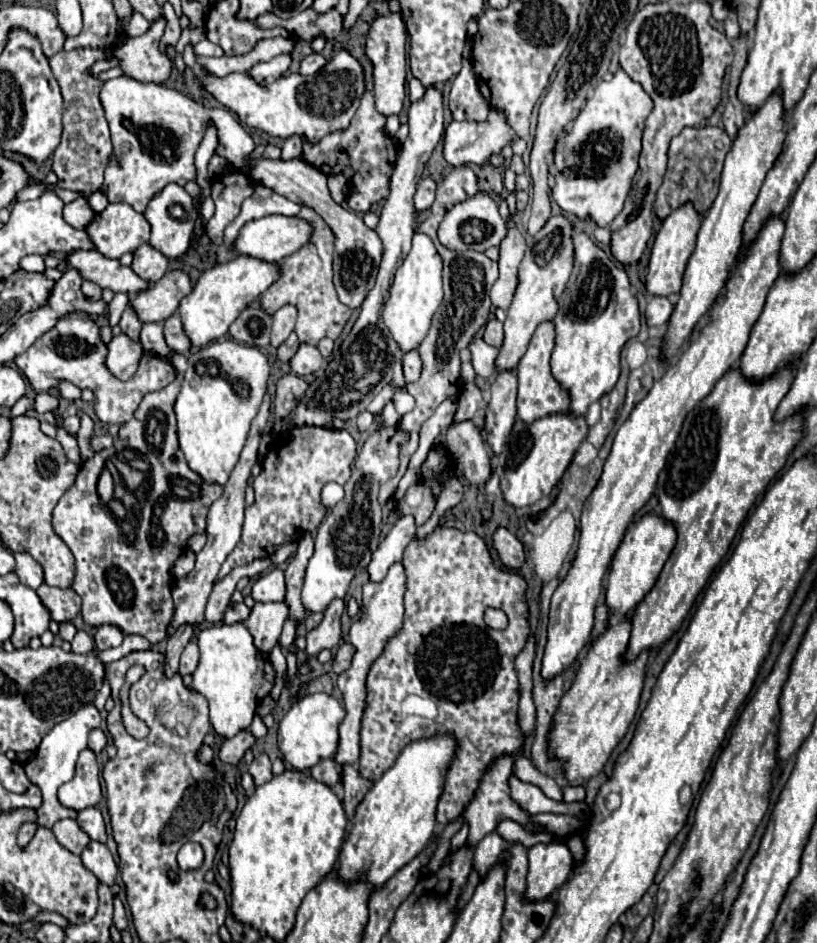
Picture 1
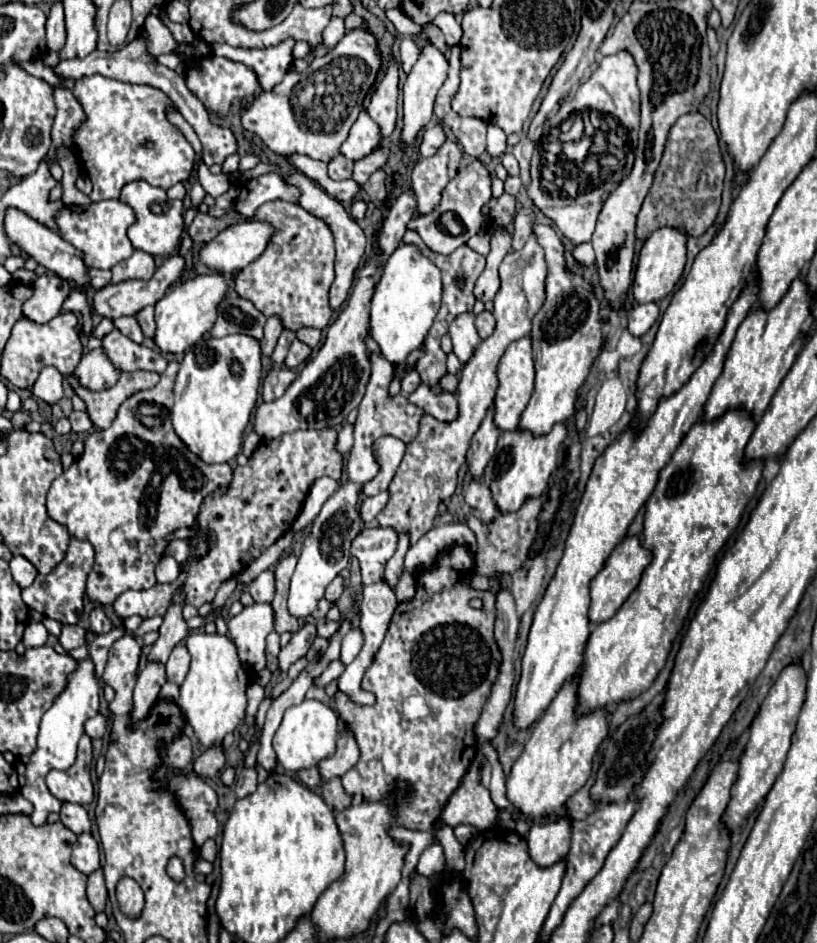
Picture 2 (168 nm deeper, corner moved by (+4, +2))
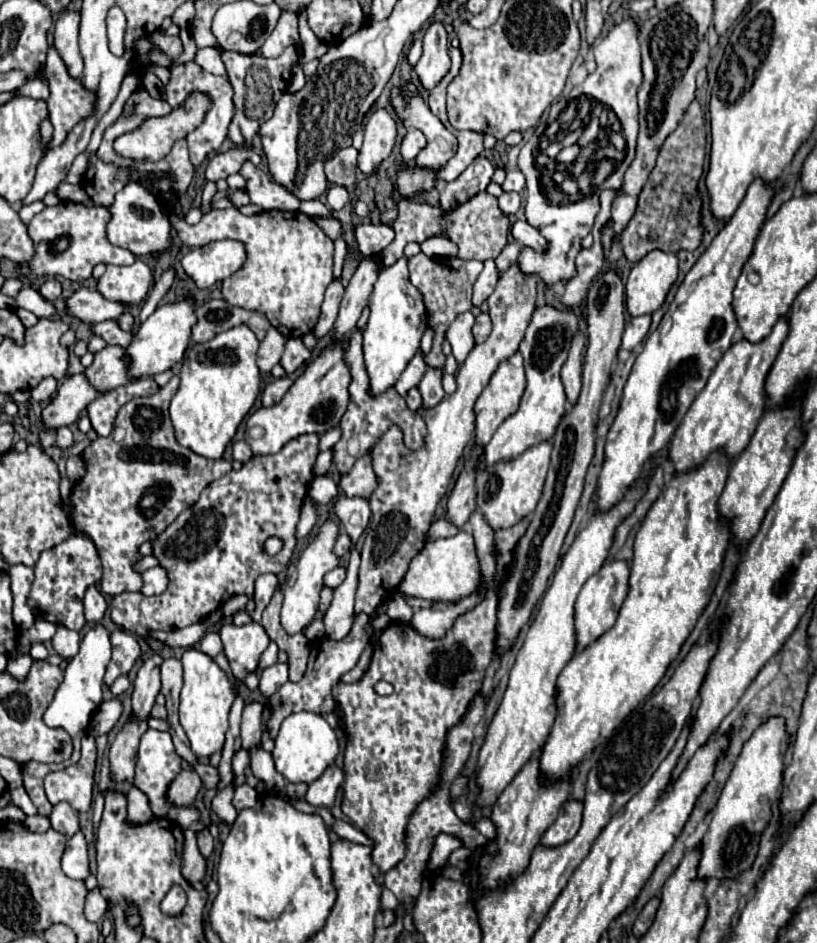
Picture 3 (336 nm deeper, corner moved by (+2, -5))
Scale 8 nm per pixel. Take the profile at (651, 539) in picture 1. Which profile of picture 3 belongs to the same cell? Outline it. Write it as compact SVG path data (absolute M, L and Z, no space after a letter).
M622 560L606 562L600 572L596 572L588 582L582 586L578 600L574 604L574 630L576 630L576 650L584 650L590 642L598 640L610 626L614 626L618 610L628 594L628 576L630 566Z

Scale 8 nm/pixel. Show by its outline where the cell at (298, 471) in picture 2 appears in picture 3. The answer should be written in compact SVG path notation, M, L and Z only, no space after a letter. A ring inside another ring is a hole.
M302 434L290 440L278 454L254 456L240 470L232 470L206 486L198 502L182 510L182 514L152 540L152 556L168 574L166 592L160 596L142 596L140 592L114 596L114 624L138 634L154 652L160 652L166 644L150 636L154 630L176 632L202 622L230 596L246 594L252 598L254 582L260 574L284 572L296 546L296 524L312 482L316 456L318 434ZM268 536L284 540L284 548L274 558L268 558L262 550L262 542Z

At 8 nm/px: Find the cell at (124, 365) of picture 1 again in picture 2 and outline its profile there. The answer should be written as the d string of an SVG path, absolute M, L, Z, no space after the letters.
M102 347L92 349L82 357L82 361L76 369L76 375L80 377L80 385L84 385L92 391L114 387L120 379L120 371L116 371L116 367L112 367L112 361L108 359L108 355L104 355Z

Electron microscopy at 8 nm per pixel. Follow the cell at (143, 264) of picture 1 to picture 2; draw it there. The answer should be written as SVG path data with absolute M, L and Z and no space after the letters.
M136 249L130 259L124 259L112 267L114 273L112 283L120 283L128 279L150 279L154 275L154 269L156 269L154 257L150 253Z

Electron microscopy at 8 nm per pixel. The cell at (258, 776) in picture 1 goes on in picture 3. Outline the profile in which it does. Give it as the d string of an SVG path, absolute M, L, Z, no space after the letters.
M242 784L242 786L238 786L236 788L236 792L234 792L234 808L240 812L240 810L244 810L244 808L250 808L250 806L254 806L256 804L256 790L254 788L250 788L248 784Z

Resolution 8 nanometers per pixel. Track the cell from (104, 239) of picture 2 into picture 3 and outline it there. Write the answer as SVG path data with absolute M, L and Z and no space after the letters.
M60 202L58 206L48 206L36 214L28 224L28 234L34 242L34 258L18 266L20 274L36 280L42 276L64 276L74 282L84 282L92 276L96 264L116 264L128 266L136 258L130 250L112 246L106 240L106 222L110 214L104 206L86 206L76 202Z

